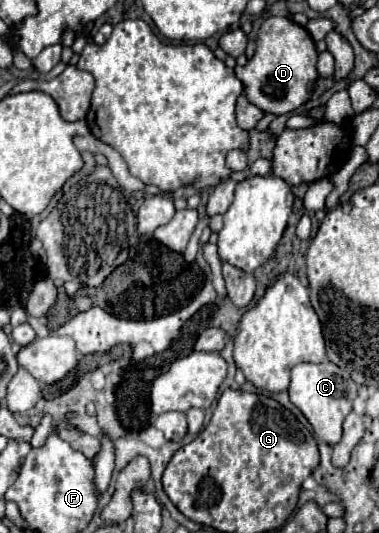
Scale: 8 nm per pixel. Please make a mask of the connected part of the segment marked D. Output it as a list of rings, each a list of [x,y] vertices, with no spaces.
[[[269,17],[261,23],[257,33],[257,49],[245,67],[235,67],[235,75],[245,83],[249,103],[263,113],[285,115],[299,109],[311,97],[311,89],[319,79],[317,51],[311,35],[305,27],[293,23],[287,17]]]

